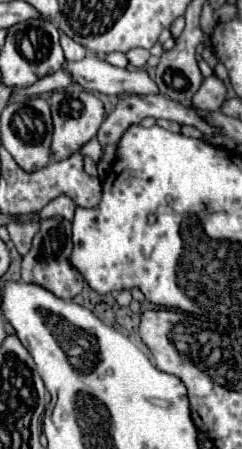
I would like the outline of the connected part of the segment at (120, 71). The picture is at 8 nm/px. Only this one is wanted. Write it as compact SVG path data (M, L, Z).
M84 56L76 62L64 62L64 70L86 90L100 94L158 94L158 86L146 70L128 70L108 64L100 56Z

